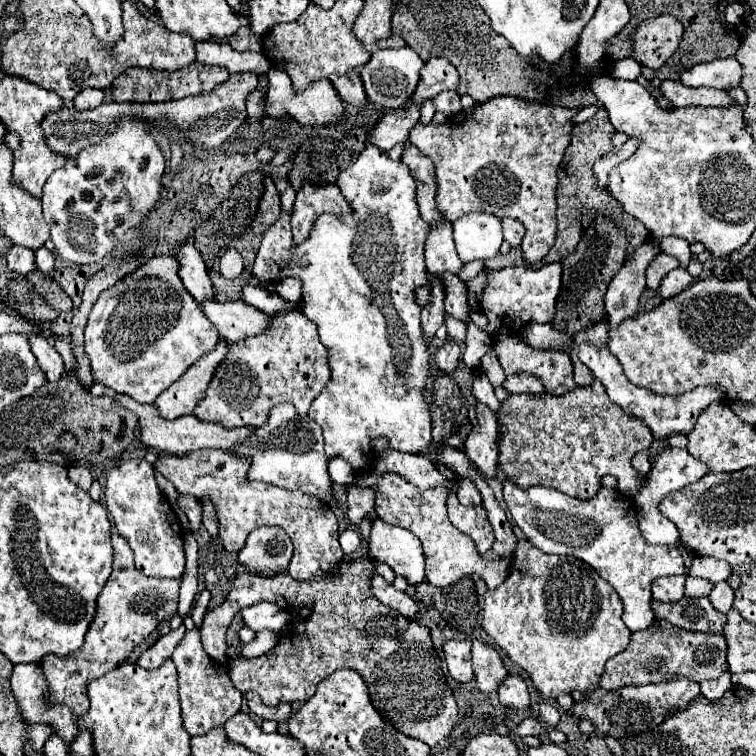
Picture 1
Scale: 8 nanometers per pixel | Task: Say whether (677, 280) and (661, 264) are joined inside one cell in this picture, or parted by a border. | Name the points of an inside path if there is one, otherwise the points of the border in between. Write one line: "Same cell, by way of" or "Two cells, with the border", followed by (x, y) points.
Two cells, with the border (656, 292), (660, 288), (662, 281), (666, 278), (666, 275), (669, 275), (670, 271), (673, 271), (674, 269), (677, 269), (680, 266)

